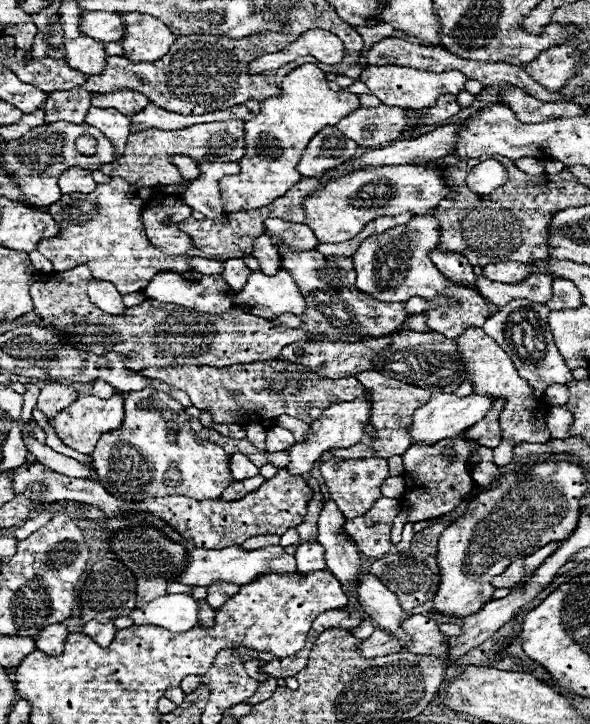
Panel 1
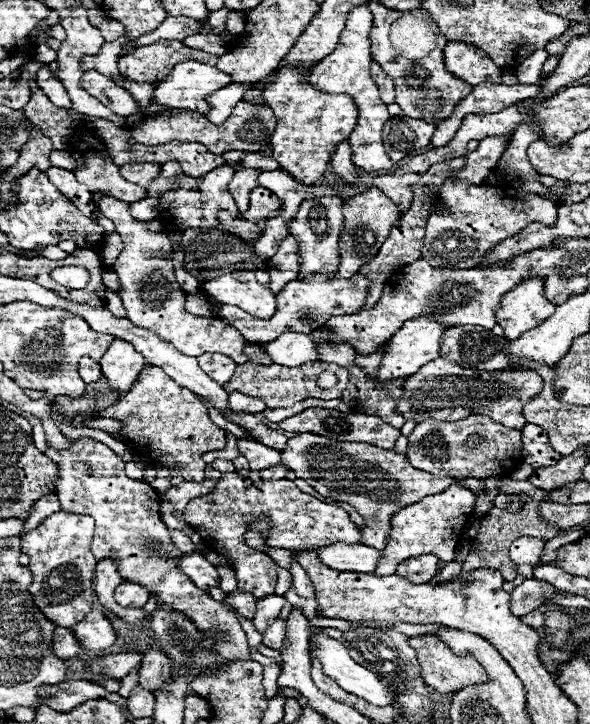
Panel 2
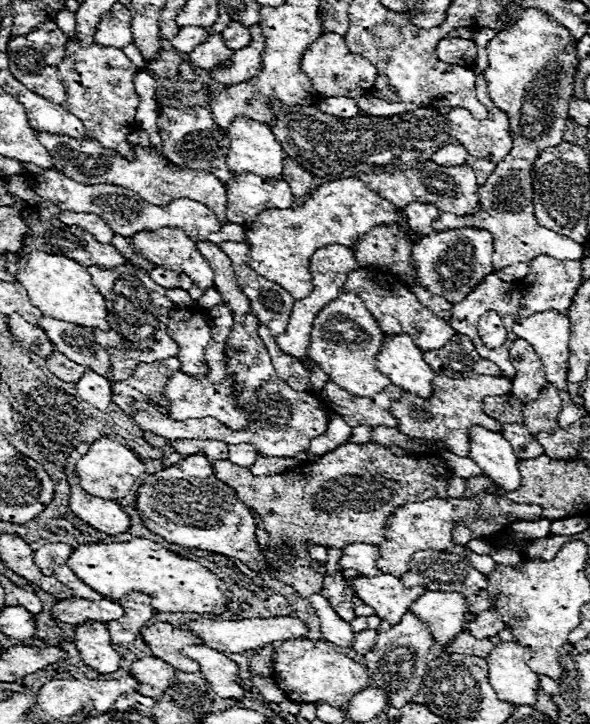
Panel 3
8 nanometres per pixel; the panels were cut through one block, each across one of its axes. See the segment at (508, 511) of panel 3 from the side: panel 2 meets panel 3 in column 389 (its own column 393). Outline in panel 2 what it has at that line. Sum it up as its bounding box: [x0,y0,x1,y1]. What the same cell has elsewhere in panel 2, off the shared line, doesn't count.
[374,484,476,576]

